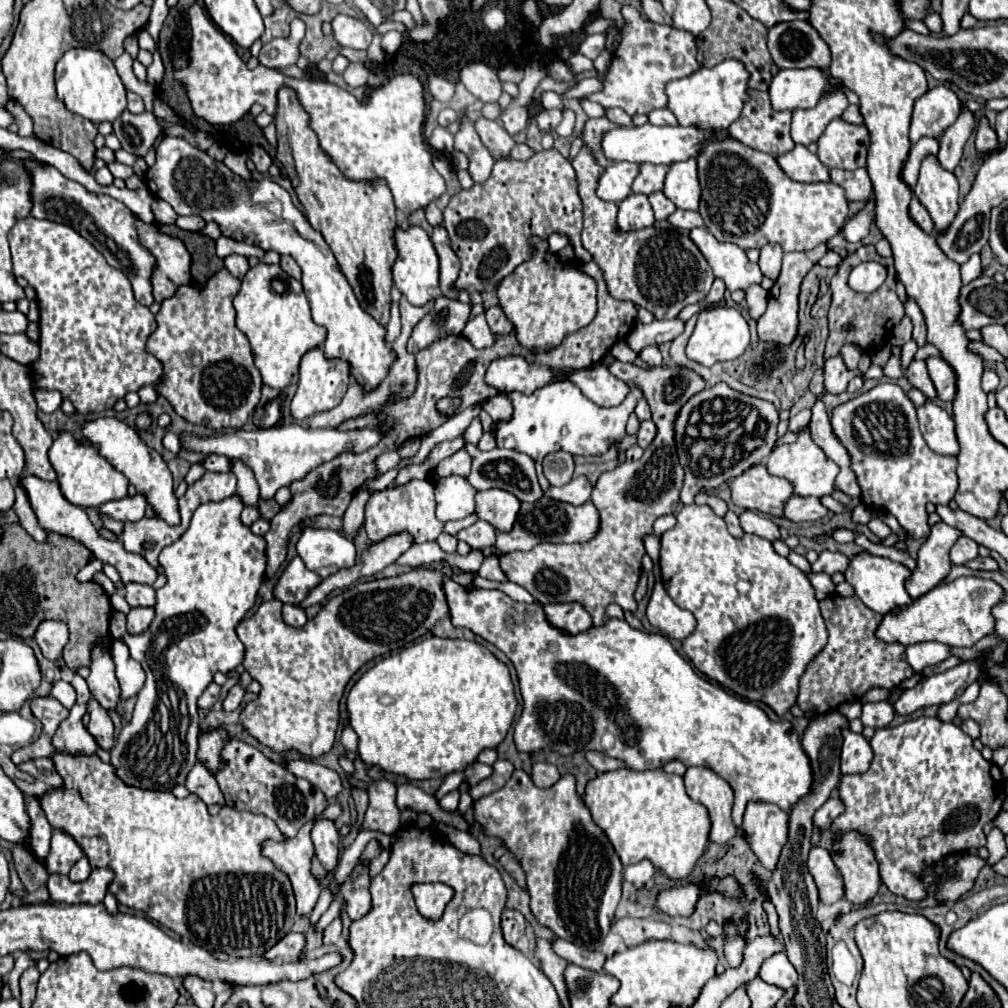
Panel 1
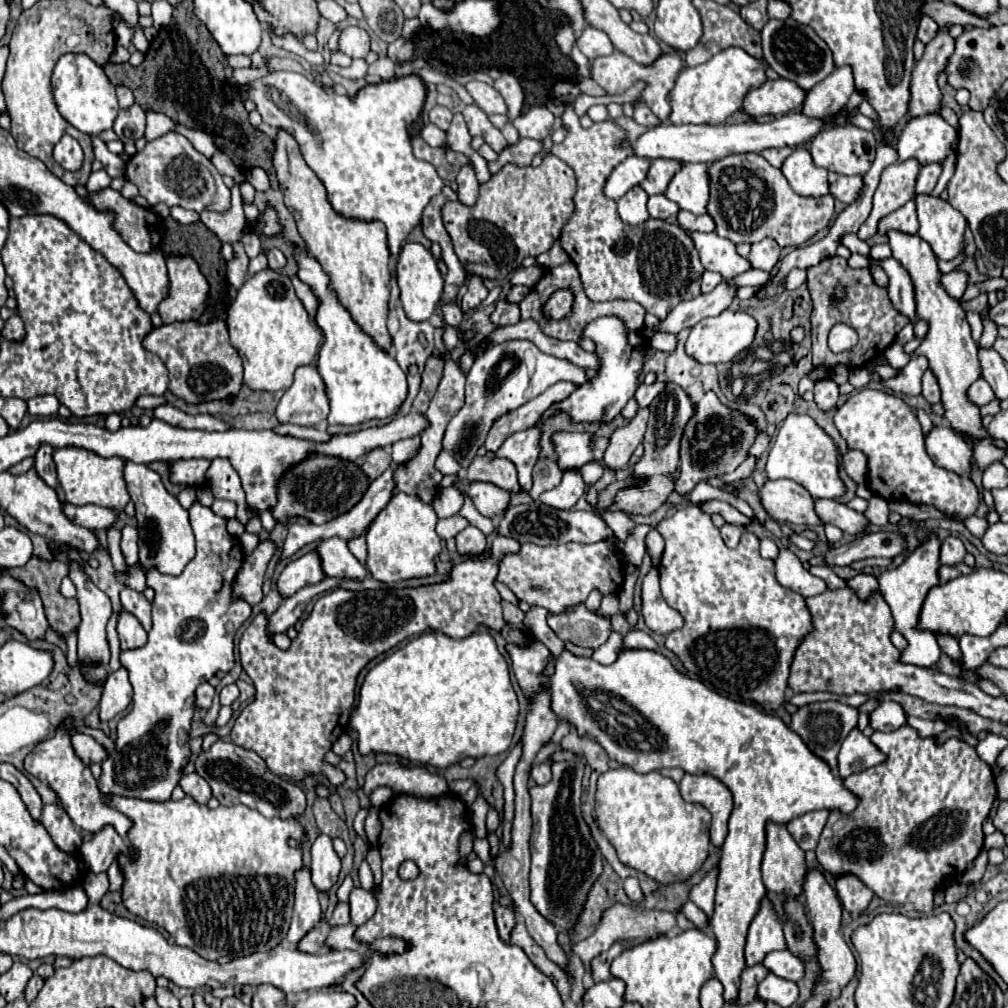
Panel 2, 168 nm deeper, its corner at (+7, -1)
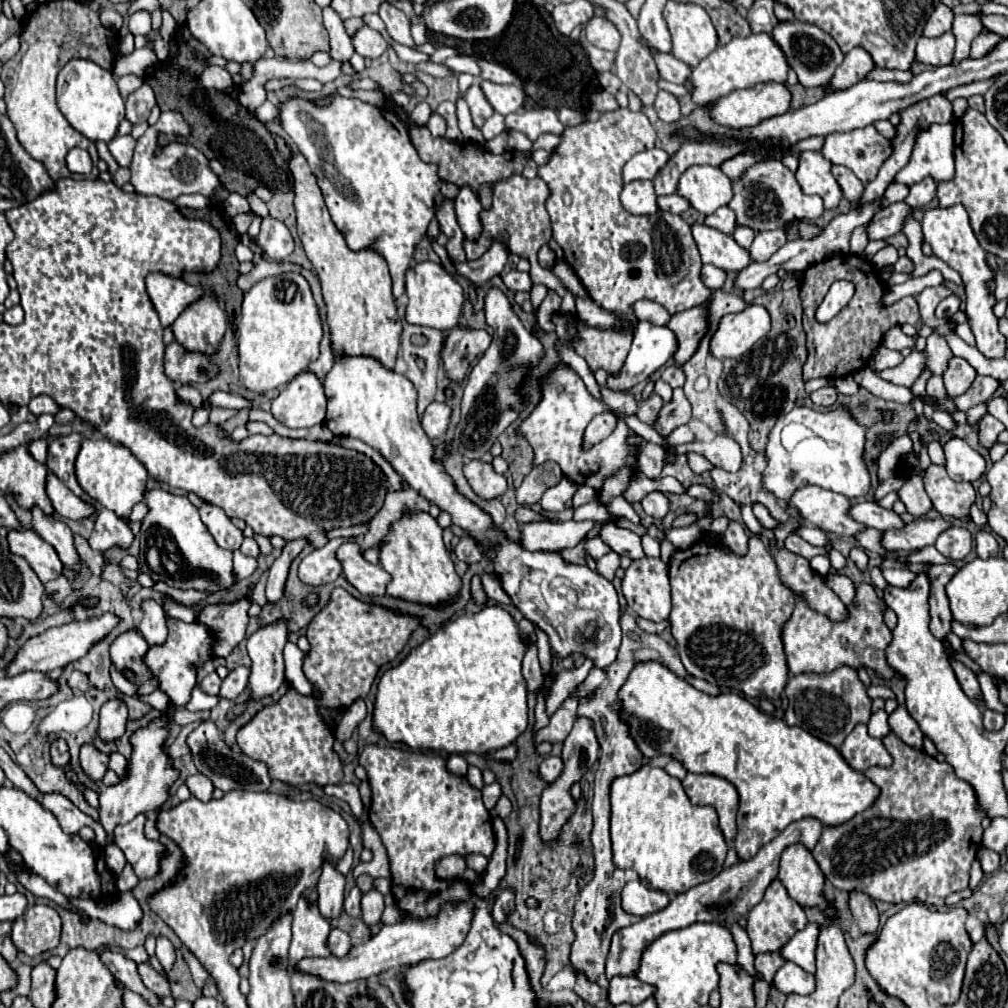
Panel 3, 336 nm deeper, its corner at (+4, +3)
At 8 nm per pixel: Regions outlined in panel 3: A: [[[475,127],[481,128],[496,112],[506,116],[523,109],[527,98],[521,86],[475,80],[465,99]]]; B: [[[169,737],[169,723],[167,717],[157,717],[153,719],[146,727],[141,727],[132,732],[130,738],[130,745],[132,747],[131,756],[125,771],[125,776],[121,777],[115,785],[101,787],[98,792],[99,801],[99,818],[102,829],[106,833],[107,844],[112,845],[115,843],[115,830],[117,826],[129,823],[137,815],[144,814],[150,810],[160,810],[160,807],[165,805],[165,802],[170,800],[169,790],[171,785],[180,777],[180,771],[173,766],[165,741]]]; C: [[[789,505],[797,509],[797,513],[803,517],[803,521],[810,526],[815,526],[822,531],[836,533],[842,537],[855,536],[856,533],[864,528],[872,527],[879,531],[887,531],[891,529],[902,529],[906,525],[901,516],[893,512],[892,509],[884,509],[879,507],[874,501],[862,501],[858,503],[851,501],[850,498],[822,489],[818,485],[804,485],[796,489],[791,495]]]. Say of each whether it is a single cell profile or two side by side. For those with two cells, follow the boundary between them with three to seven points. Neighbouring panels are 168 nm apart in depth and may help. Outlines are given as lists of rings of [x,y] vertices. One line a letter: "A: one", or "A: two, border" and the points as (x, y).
A: two, border (479, 81), (482, 93), (495, 112)
B: one
C: two, border (852, 501), (847, 512), (864, 527)

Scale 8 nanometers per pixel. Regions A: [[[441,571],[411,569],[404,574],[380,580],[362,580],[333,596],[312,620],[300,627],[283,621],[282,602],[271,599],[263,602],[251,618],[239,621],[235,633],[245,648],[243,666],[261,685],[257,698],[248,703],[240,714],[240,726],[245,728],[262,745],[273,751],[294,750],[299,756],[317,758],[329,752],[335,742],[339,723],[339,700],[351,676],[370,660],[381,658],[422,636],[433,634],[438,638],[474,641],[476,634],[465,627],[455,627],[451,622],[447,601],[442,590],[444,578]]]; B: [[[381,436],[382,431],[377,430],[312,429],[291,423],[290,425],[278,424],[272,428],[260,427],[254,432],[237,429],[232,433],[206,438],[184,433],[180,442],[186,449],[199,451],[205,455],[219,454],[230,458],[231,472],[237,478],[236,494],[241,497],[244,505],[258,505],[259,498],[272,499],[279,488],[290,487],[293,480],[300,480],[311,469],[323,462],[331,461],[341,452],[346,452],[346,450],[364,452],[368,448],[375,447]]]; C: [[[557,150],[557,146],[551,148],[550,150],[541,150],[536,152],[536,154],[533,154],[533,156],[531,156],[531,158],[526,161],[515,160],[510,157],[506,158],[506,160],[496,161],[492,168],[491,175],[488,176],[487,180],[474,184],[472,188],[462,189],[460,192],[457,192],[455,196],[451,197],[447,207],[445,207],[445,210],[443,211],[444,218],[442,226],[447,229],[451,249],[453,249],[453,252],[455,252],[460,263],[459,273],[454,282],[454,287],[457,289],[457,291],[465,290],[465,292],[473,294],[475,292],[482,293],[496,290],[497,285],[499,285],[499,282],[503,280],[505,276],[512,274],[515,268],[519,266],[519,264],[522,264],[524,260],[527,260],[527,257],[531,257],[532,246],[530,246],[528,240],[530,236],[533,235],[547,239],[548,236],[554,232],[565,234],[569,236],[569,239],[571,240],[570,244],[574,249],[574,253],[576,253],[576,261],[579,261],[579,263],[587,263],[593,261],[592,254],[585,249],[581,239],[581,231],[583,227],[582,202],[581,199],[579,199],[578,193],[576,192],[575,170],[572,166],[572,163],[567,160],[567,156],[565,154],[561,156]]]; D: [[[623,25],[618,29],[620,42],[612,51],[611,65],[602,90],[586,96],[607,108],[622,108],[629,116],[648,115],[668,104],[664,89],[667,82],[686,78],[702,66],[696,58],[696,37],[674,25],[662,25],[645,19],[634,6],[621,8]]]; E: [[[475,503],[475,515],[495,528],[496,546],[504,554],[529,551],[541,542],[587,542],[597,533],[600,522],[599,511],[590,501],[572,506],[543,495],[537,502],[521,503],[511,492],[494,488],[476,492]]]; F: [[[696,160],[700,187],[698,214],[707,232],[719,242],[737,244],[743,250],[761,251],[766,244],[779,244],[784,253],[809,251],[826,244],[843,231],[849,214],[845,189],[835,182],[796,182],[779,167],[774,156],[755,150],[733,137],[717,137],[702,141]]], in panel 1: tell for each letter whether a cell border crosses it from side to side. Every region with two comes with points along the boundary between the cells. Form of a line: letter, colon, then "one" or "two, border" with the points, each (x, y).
A: one
B: two, border (231, 459), (239, 458), (250, 468), (254, 474), (260, 497)
C: one
D: one
E: two, border (522, 503), (513, 526), (508, 531), (496, 533)
F: one

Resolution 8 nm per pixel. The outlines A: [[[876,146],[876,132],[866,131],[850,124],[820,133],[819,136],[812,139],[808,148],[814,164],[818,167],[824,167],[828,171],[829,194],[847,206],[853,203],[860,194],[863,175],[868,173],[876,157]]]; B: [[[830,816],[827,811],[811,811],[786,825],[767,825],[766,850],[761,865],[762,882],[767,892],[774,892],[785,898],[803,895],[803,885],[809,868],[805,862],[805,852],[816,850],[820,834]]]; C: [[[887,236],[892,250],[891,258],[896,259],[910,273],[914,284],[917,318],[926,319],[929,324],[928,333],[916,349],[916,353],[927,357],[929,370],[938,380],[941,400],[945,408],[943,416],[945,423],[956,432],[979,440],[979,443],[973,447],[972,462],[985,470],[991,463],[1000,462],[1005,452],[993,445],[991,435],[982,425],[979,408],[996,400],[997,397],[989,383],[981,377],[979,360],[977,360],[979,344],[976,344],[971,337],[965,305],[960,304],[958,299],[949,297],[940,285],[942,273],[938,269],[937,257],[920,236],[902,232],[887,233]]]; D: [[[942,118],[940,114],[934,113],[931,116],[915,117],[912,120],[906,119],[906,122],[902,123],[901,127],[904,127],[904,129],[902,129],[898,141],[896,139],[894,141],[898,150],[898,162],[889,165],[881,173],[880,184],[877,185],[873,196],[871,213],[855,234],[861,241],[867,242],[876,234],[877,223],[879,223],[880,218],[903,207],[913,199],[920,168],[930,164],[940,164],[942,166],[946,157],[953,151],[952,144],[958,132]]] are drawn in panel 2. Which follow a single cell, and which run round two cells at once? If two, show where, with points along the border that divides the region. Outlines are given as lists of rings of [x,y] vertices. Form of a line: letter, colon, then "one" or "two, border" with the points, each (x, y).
A: two, border (828, 172), (832, 170), (841, 174), (859, 174), (862, 176)
B: two, border (785, 825), (793, 840), (804, 852)
C: two, border (980, 377), (964, 393), (966, 398), (978, 408)
D: two, border (898, 162), (902, 163), (907, 159), (913, 159), (921, 167)

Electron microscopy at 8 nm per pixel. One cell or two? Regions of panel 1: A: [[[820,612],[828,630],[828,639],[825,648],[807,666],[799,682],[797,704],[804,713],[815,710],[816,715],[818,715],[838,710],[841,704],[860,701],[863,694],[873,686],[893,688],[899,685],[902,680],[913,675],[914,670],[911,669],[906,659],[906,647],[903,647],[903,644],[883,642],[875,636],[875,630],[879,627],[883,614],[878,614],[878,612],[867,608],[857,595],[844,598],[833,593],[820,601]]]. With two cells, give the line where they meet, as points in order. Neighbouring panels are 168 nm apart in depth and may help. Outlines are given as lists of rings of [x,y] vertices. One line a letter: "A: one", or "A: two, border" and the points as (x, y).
A: one

